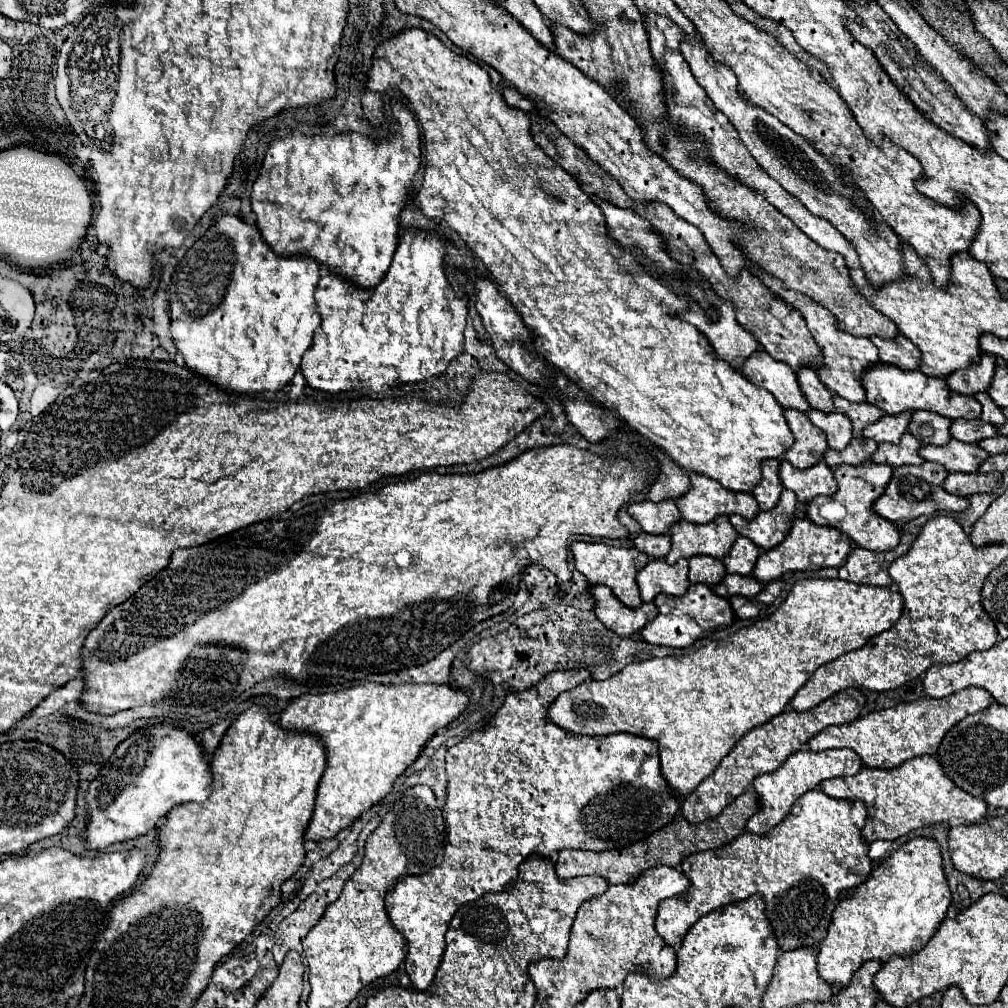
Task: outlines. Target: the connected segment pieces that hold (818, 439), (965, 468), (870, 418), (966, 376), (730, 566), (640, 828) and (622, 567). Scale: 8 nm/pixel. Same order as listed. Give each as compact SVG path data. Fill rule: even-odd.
M786 409L784 415L796 439L794 445L784 453L784 459L798 469L808 469L810 465L820 463L824 459L824 453L828 451L826 435L816 425L812 425L806 413Z
M952 439L948 445L924 445L920 449L920 455L926 461L934 461L944 465L948 471L962 471L962 473L974 473L978 467L988 459L988 453L976 445L976 443L962 443L958 439Z
M834 395L834 405L836 405L836 411L846 413L850 417L852 427L854 427L854 437L862 437L862 429L866 425L872 425L872 423L876 423L878 419L884 417L884 411L876 405L852 403L852 401L846 401L838 395Z
M982 353L982 361L978 365L972 365L970 369L954 371L954 375L946 379L946 383L962 395L976 395L980 391L990 389L994 369L996 369L996 357Z
M738 537L736 543L732 545L730 553L728 553L728 559L724 557L722 561L724 561L728 573L750 575L758 555L760 555L760 549L752 541L748 541L746 537Z
M586 669L554 671L536 687L510 693L488 727L474 731L470 737L448 749L448 795L444 805L448 841L444 859L426 875L402 877L386 895L386 913L394 929L408 941L406 973L414 989L426 991L432 985L446 947L444 935L458 907L480 899L490 891L510 891L516 883L516 869L526 857L550 857L562 849L622 849L662 829L680 809L682 797L676 795L660 775L658 747L654 741L632 733L600 737L576 735L560 729L548 719L548 707L552 701L562 691L574 689L588 677L590 673Z
M576 541L570 545L574 555L576 569L586 575L586 579L594 585L606 585L612 589L612 593L626 605L626 607L640 607L642 599L636 585L636 573L650 561L644 553L638 549L620 549L620 547L608 547L604 543L582 543Z

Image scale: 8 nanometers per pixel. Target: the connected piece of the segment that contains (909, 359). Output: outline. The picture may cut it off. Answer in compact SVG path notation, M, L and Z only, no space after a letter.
M898 335L892 341L886 341L886 339L880 339L880 337L872 337L872 343L878 347L880 361L884 361L884 363L890 363L890 365L896 365L896 367L908 369L908 371L914 371L914 369L920 367L922 353L904 335Z

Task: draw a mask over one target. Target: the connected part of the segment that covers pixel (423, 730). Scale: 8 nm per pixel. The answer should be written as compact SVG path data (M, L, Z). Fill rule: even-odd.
M362 683L350 689L322 693L322 695L302 695L294 699L284 713L280 715L280 725L284 729L296 731L312 731L322 737L326 745L327 766L316 797L316 809L306 829L306 839L322 839L334 837L344 827L352 825L364 811L368 811L374 803L384 799L394 779L404 773L420 755L426 741L438 731L452 723L470 703L470 695L458 687L444 685L444 683L396 683L396 685L380 685L380 683Z

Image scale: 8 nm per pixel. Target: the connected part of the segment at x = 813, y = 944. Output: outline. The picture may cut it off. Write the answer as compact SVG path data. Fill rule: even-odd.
M814 789L796 799L788 817L772 831L764 835L742 833L720 849L686 857L680 867L690 879L690 887L682 895L660 903L656 917L658 935L666 945L678 949L688 929L700 917L718 907L760 895L782 951L802 947L818 951L840 893L864 883L870 875L868 843L860 835L864 821L866 807L860 801L838 801Z

